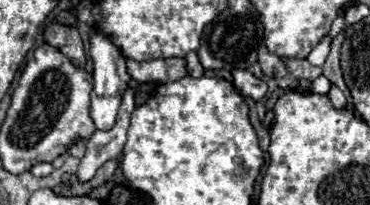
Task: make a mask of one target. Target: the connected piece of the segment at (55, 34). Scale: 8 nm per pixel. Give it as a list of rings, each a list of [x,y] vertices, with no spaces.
[[[50,24],[44,30],[44,38],[50,46],[58,48],[62,54],[66,54],[70,58],[70,62],[74,62],[74,66],[84,66],[86,58],[84,58],[84,46],[82,46],[82,38],[78,34],[76,28],[72,26],[62,26],[62,24]]]

